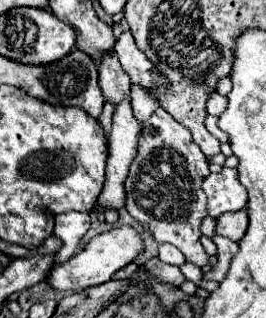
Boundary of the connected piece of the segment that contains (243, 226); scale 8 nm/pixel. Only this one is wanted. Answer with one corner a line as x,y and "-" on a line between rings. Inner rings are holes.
237,210
237,212
225,212
217,218
217,226
215,226
215,232
233,240
233,242
239,242
241,236
245,234
247,230
247,224
249,224
249,218
247,218
247,210

